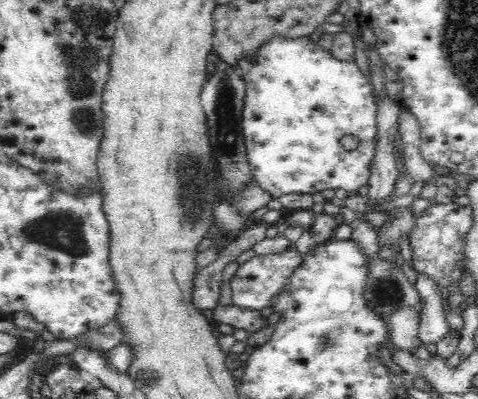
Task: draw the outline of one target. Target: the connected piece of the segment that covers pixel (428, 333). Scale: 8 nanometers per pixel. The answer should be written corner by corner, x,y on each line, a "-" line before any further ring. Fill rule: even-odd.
418,276
415,290
422,293
425,301
425,307
422,310
421,324
419,324
419,339
426,345
433,344
438,345
439,340
443,340
449,332
451,327
447,323
447,317
445,317
445,310
443,304
441,304
440,295
436,292
433,281
424,276

